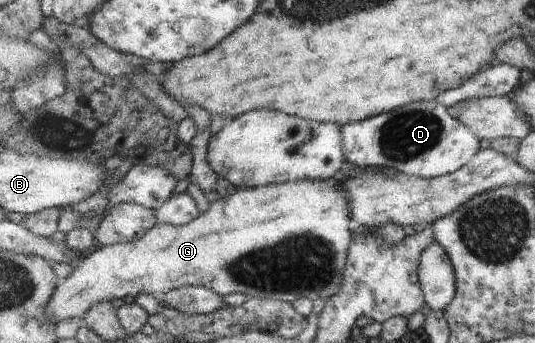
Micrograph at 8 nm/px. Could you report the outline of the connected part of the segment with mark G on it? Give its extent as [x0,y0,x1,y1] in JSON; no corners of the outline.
[48,179,356,322]

